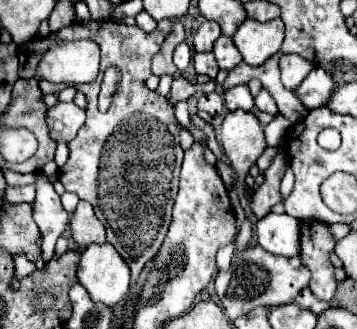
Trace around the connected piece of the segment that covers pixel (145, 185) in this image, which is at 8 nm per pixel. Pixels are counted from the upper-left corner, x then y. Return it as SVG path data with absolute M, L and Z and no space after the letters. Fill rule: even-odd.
M111 19L109 21L89 21L89 23L73 23L69 27L63 27L63 29L55 31L57 35L49 33L47 37L35 37L35 39L27 41L27 45L19 47L19 61L21 61L19 77L25 77L25 79L31 79L35 75L35 67L37 67L42 54L52 43L55 43L53 39L91 39L100 47L99 77L91 85L85 85L87 89L83 91L83 93L87 93L87 109L85 109L87 121L79 129L77 137L73 141L69 141L69 151L71 151L69 161L61 167L59 179L65 185L65 191L73 191L79 195L79 199L85 199L93 205L95 215L103 221L103 225L107 229L107 241L121 253L121 257L127 261L127 265L131 269L131 285L137 283L137 277L139 277L143 265L151 261L151 257L155 255L155 251L161 247L161 243L165 239L165 233L167 233L167 227L171 221L173 199L177 195L179 167L183 161L183 149L179 145L179 131L177 131L177 123L175 123L173 105L165 97L147 89L145 84L147 78L152 74L151 59L161 49L161 43L169 31L171 31L169 19L159 21L159 25L153 33L145 33L137 25L123 25L123 23L115 23ZM111 63L117 63L114 66L119 69L121 79L111 103L111 111L102 113L97 106L99 89L103 71L113 66ZM125 119L127 119L127 127L121 127L121 131L115 133L115 127L119 127Z

